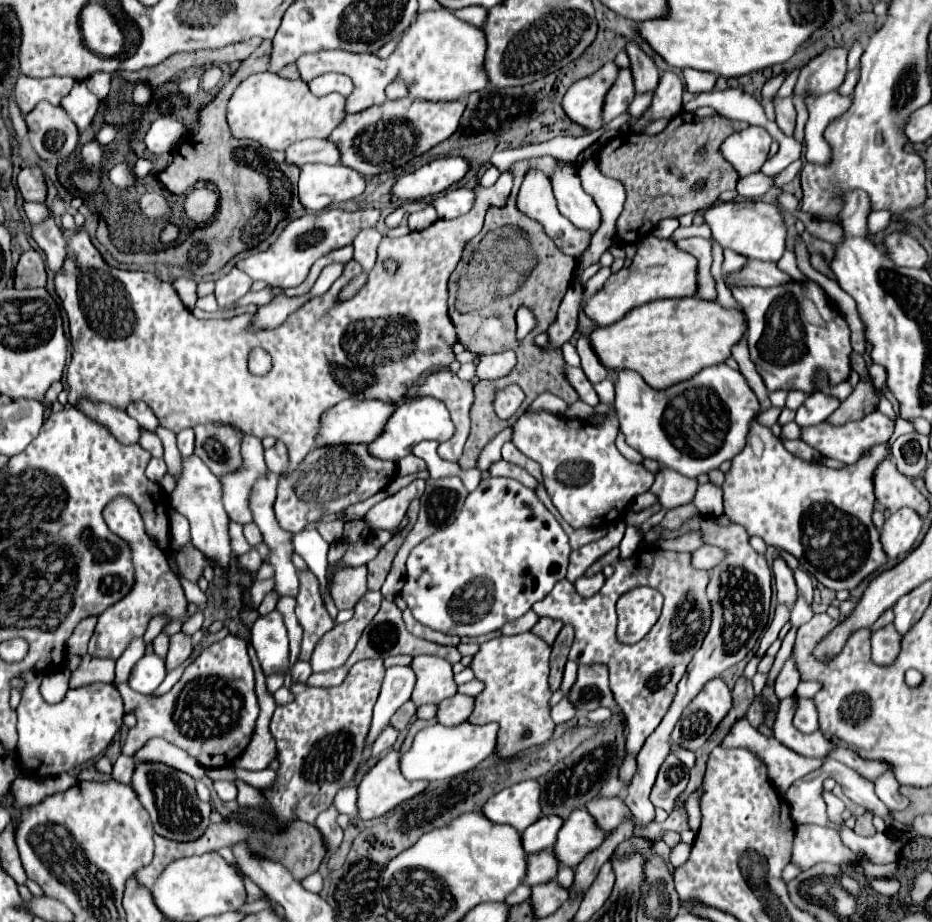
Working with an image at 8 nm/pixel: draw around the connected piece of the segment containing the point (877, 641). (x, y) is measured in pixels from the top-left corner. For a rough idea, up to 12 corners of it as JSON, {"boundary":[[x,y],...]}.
{"boundary":[[894,625],[872,635],[872,659],[892,665],[900,655]]}

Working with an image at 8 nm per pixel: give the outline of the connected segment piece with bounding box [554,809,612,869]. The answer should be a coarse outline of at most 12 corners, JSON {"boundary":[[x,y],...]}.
{"boundary":[[586,809],[558,831],[554,853],[574,869],[612,831],[600,831]]}

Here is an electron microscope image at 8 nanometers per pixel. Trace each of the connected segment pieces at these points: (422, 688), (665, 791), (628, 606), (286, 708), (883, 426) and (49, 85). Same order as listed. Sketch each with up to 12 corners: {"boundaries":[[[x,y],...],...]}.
{"boundaries":[[[413,657],[416,707],[456,695],[452,665]],[[674,753],[660,767],[650,801],[672,809],[688,785],[688,767]],[[636,587],[618,599],[618,641],[634,645],[658,621],[662,595]],[[384,671],[290,685],[270,733],[272,835],[354,783]],[[876,409],[860,421],[802,427],[800,439],[852,465],[886,443],[894,421]],[[20,75],[14,99],[26,115],[40,101],[58,105],[72,77]]]}

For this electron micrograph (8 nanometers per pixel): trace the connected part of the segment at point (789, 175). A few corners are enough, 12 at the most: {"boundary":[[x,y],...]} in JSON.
{"boundary":[[794,161],[772,175],[772,187],[782,189],[798,175],[802,163]]}

